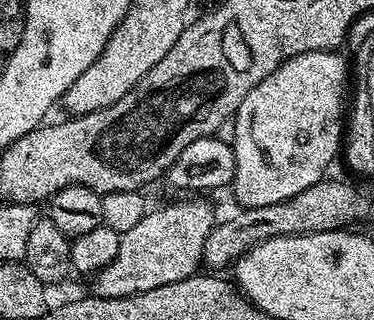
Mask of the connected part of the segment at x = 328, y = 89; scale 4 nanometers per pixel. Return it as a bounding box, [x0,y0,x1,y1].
[231,51,348,209]

